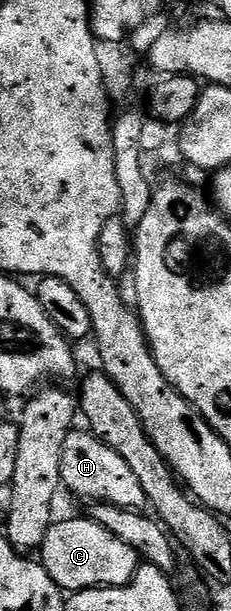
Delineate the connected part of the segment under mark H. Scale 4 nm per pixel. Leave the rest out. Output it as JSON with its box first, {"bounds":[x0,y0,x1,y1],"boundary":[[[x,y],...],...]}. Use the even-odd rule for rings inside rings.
{"bounds":[61,429,148,510],"boundary":[[[72,429],[71,435],[65,440],[65,448],[61,450],[61,480],[63,486],[66,489],[71,489],[79,498],[91,498],[92,503],[108,502],[126,510],[139,510],[146,507],[148,501],[145,496],[145,488],[141,488],[137,476],[133,476],[133,468],[129,468],[129,464],[125,464],[125,460],[121,460],[121,456],[117,456],[117,452],[113,452],[113,448],[106,446],[96,434],[91,433],[90,429],[79,429]]]}

